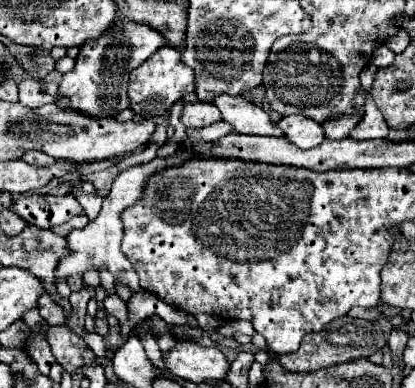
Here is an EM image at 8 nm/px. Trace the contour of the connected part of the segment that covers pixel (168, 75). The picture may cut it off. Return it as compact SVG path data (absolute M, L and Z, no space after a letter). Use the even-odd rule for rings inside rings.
M169 45L161 47L161 51L155 51L145 63L141 63L141 67L131 71L131 77L129 77L131 105L129 107L135 111L133 119L147 121L147 119L165 115L175 101L193 93L195 87L197 87L197 81L195 81L193 69L181 61L181 51L177 51L175 47L169 47Z

